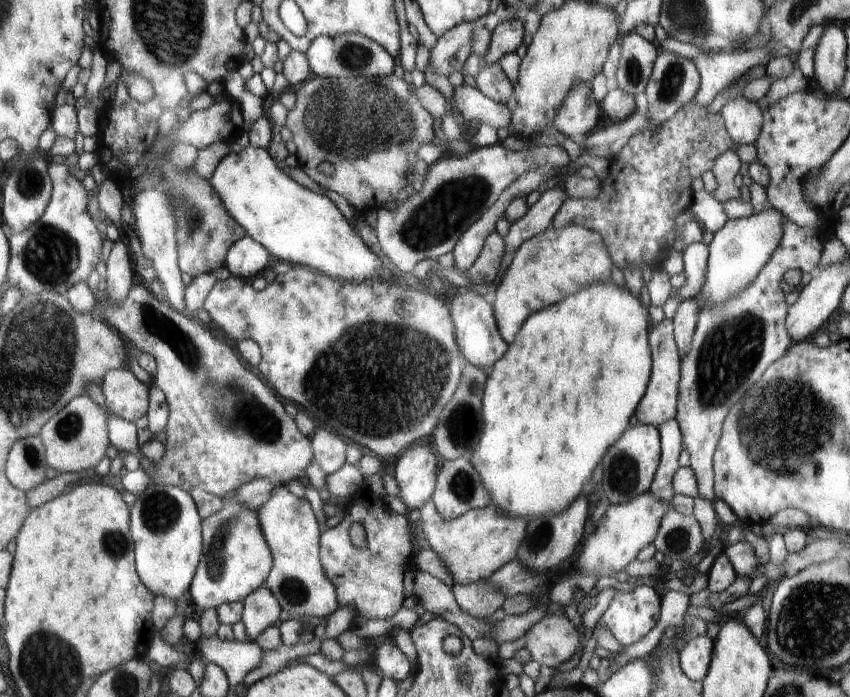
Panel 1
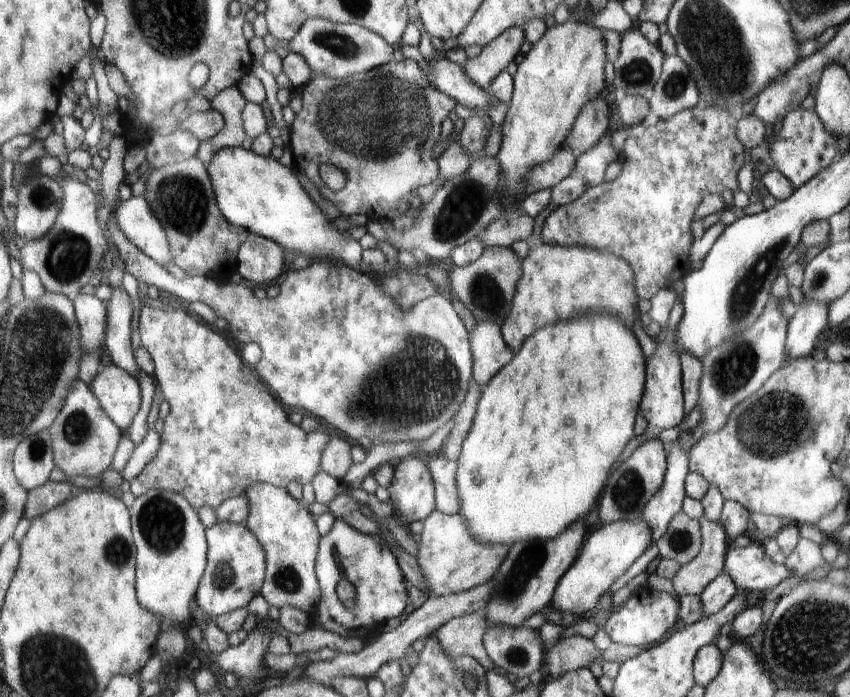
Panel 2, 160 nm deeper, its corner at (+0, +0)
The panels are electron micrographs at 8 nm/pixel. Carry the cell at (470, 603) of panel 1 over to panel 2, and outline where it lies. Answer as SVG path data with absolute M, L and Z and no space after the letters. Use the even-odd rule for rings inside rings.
M476 610L448 620L434 635L440 640L440 646L444 646L444 652L448 652L448 656L470 656L478 660L484 670L496 671L498 669L488 657L482 640L487 632L487 624L484 610Z

